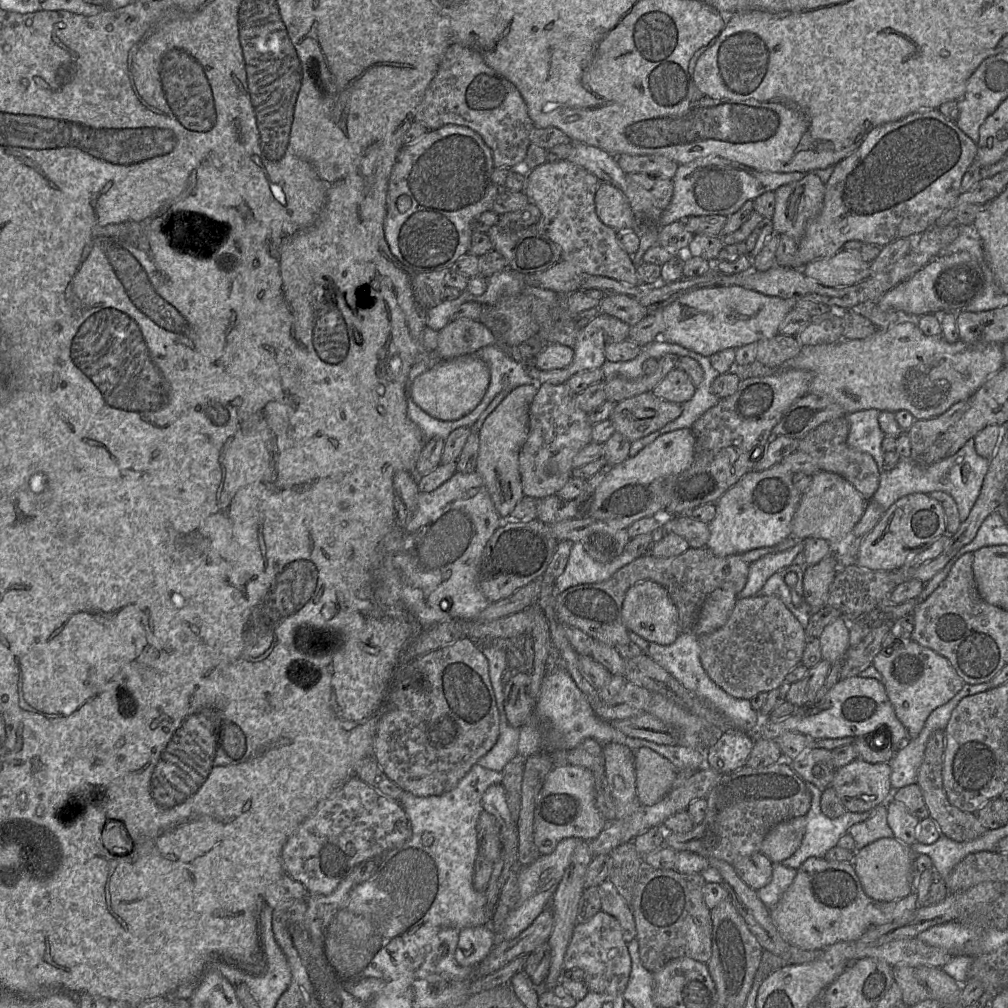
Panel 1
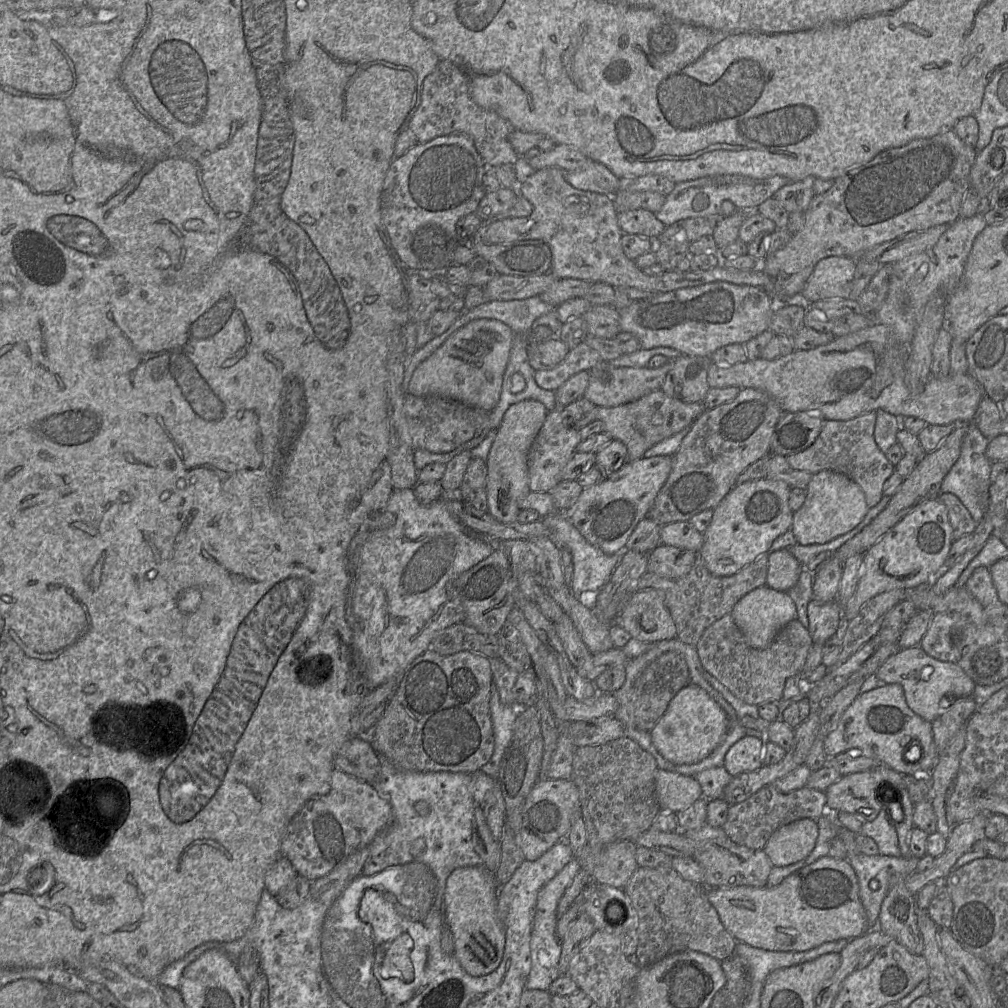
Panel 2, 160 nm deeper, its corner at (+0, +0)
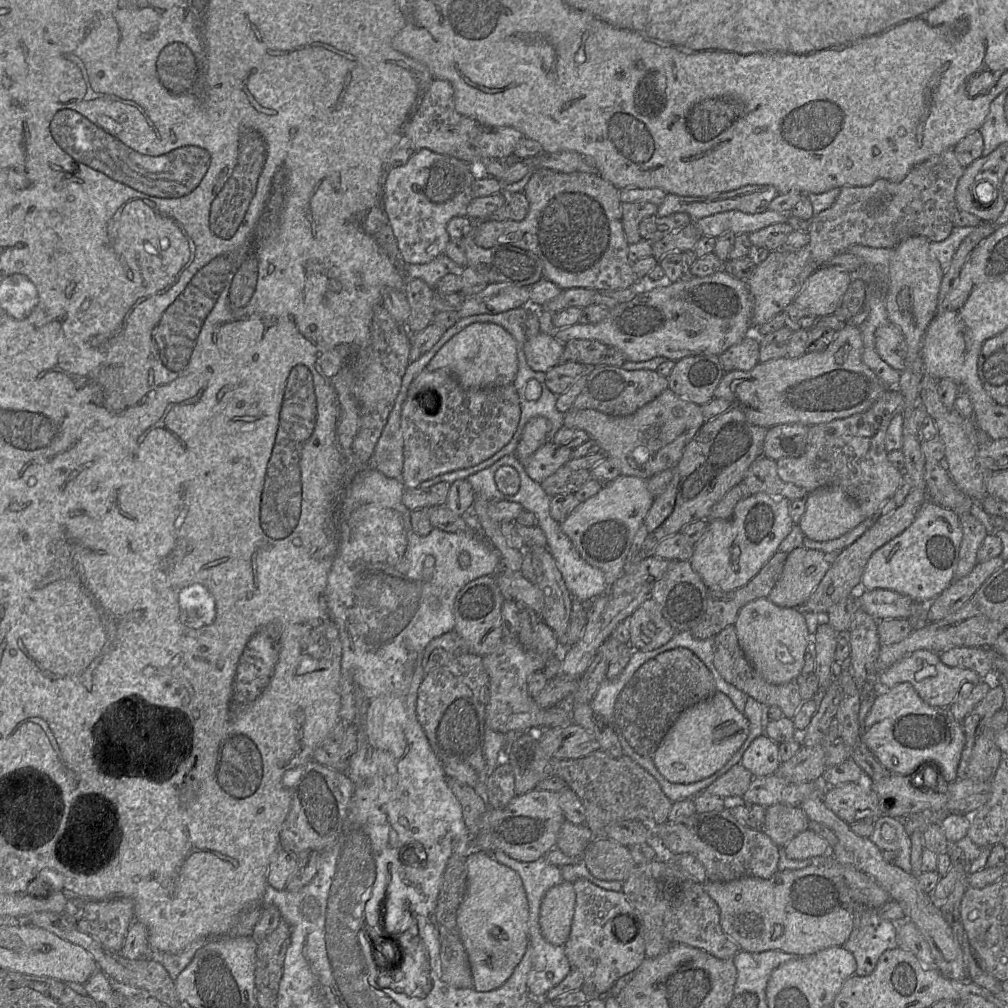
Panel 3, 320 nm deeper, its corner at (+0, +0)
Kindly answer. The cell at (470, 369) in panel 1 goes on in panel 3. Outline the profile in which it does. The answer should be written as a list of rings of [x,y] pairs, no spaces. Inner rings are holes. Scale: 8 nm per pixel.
[[[473,323],[453,336],[429,361],[425,369],[446,369],[466,389],[513,384],[518,372],[517,344],[512,335],[497,324]]]

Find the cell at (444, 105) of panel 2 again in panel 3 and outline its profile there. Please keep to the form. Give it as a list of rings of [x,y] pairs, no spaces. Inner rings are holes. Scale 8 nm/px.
[[[433,79],[418,108],[407,123],[403,136],[409,139],[415,151],[429,149],[481,167],[482,161],[477,157],[474,138],[482,132],[482,129],[483,126],[480,123],[456,110],[452,85],[446,80]]]

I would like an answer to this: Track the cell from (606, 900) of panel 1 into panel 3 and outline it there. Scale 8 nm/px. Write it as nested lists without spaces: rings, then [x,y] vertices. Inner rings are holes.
[[[579,878],[574,883],[574,891],[576,894],[576,902],[575,902],[575,911],[572,919],[572,926],[570,935],[565,943],[565,953],[568,958],[568,962],[572,968],[578,969],[583,975],[583,984],[581,990],[587,995],[589,998],[603,998],[606,995],[609,995],[610,990],[615,985],[615,983],[622,976],[634,972],[645,959],[645,941],[644,941],[644,927],[642,923],[642,919],[636,910],[636,908],[631,904],[627,896],[623,893],[623,891],[612,891],[603,889],[589,880],[585,878]]]

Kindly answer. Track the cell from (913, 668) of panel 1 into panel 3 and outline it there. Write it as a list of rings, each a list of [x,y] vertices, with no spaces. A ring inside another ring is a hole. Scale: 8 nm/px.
[[[917,650],[902,657],[888,669],[880,672],[877,677],[877,682],[887,688],[908,682],[927,704],[941,708],[948,708],[951,705],[963,684],[977,684],[980,681],[981,678],[973,670],[949,667],[941,661],[938,653],[929,650]]]

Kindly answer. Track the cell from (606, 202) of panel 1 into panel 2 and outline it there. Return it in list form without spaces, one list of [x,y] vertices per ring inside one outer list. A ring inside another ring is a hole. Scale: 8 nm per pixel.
[[[646,209],[620,212],[617,218],[623,233],[636,234],[651,240],[657,239],[666,229],[656,215]]]

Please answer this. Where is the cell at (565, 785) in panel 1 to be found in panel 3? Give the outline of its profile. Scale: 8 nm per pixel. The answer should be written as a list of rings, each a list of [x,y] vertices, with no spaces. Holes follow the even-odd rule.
[[[533,789],[515,796],[502,809],[487,809],[473,838],[473,848],[487,853],[501,850],[521,862],[534,862],[556,847],[564,816],[559,806],[560,792]]]

